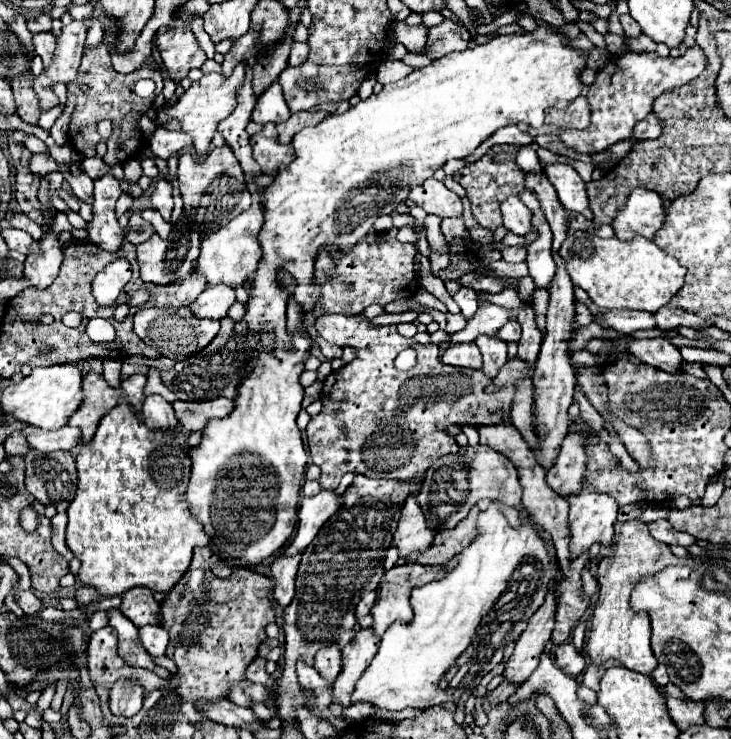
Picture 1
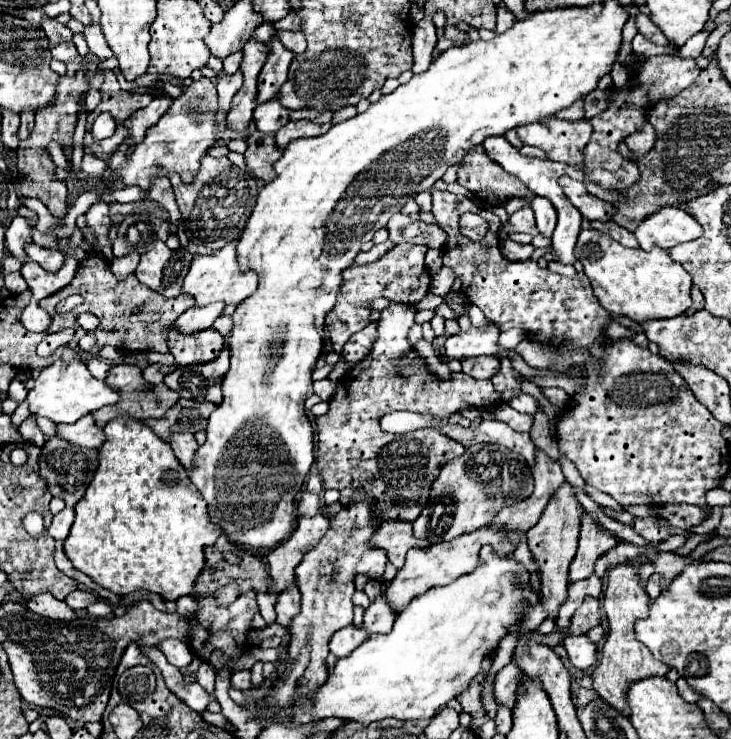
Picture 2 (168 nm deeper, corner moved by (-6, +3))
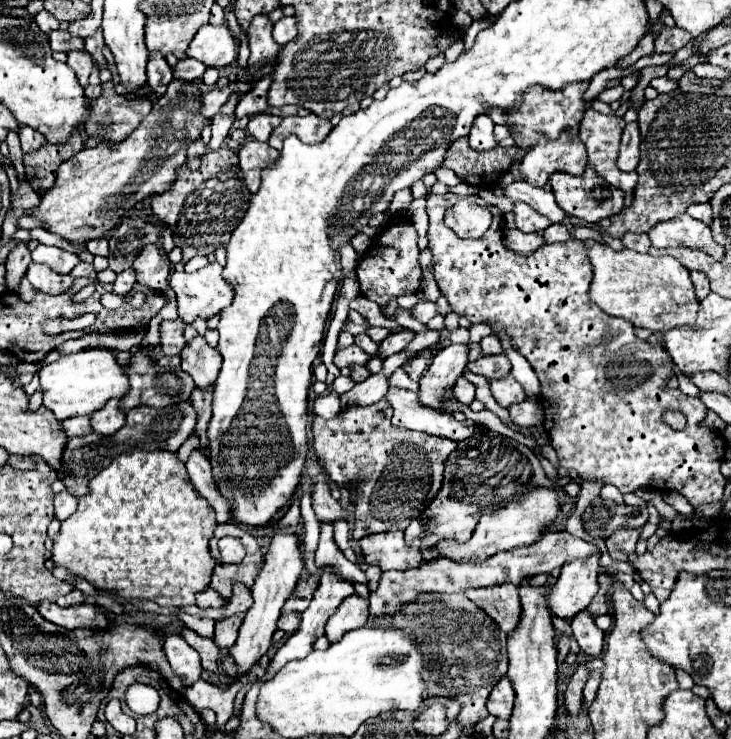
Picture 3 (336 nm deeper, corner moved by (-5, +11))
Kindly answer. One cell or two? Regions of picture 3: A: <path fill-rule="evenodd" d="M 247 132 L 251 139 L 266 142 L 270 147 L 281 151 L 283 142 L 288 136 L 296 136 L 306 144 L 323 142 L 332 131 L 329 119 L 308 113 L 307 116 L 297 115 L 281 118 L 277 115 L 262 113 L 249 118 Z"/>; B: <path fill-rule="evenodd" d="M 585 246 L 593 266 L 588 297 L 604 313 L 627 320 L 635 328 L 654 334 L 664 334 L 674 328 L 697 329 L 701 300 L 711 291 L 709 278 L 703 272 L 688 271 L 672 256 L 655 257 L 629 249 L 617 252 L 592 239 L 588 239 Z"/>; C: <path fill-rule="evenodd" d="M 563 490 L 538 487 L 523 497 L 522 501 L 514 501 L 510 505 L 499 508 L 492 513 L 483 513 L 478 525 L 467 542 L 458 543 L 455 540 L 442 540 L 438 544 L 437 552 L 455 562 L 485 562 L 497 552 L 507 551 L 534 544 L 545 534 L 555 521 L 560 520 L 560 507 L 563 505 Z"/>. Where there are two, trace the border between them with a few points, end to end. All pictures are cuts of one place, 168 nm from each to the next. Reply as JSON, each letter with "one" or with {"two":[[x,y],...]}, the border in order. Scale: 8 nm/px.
{"A":{"two":[[282,119],[269,135],[268,142]]},"B":{"two":[[689,271],[688,274],[695,296],[700,301]]},"C":"one"}

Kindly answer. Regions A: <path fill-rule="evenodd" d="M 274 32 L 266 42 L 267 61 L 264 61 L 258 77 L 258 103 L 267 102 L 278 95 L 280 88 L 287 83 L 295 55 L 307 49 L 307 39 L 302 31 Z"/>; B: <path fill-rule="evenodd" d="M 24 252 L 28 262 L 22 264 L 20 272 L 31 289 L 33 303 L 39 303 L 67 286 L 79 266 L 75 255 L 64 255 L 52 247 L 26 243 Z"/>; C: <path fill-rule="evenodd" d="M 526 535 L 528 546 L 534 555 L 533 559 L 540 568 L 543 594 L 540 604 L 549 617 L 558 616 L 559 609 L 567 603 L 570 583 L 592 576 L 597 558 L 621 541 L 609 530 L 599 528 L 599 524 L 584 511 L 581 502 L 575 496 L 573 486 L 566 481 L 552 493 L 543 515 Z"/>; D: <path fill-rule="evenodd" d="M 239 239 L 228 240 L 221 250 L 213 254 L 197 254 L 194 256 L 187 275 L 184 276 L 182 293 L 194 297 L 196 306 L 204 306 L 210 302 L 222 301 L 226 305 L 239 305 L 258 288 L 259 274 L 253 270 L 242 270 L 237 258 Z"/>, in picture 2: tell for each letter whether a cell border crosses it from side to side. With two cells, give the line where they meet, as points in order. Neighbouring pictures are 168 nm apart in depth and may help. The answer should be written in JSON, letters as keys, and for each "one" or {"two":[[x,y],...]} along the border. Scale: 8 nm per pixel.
{"A":{"two":[[278,31],[277,35],[281,41],[296,53]]},"B":{"two":[[65,255],[62,264],[55,271],[49,271],[34,260],[28,259]]},"C":{"two":[[584,511],[579,515],[576,551],[569,564],[567,573],[570,582]]},"D":"one"}

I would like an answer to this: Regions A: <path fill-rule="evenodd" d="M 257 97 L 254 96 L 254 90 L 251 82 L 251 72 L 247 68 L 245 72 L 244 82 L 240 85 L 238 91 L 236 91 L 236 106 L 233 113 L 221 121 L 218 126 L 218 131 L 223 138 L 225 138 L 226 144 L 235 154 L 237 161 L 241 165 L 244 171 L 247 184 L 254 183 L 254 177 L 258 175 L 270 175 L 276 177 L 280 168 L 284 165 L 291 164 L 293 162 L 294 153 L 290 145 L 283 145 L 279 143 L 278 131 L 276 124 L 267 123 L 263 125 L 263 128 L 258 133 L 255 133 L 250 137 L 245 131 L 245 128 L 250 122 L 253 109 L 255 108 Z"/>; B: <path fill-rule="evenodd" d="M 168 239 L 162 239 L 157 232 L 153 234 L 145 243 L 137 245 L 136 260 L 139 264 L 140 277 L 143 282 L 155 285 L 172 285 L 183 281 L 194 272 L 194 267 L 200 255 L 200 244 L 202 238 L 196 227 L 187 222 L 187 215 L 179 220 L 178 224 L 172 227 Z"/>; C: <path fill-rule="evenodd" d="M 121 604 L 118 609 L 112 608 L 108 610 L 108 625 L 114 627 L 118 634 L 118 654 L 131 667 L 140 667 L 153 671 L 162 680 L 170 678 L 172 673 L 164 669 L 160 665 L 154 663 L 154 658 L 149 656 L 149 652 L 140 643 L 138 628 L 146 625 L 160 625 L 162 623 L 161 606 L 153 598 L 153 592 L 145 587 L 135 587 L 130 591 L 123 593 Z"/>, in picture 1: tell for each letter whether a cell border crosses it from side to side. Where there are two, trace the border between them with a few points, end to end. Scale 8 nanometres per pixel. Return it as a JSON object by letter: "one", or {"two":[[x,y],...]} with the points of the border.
{"A":{"two":[[250,137],[252,158],[262,172]]},"B":"one","C":{"two":[[118,607],[128,618],[137,628]]}}

